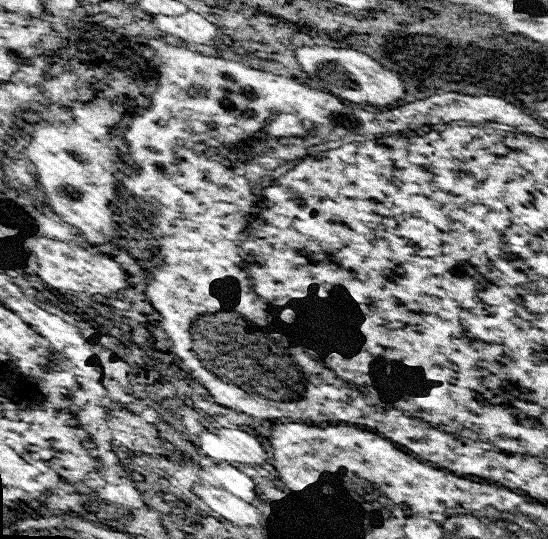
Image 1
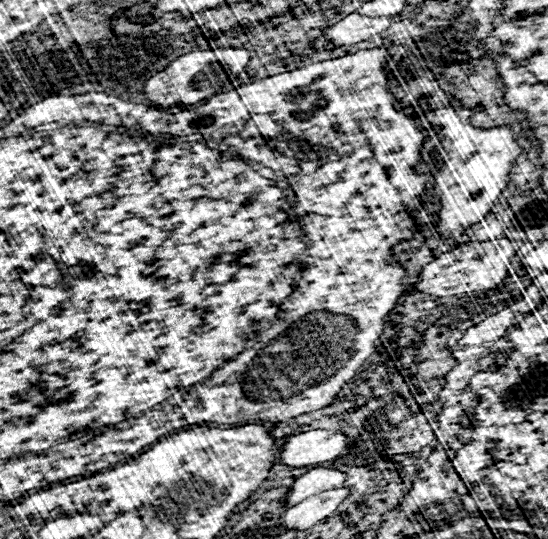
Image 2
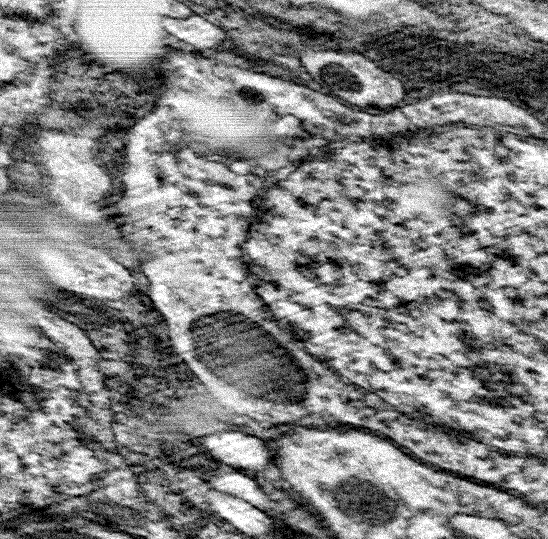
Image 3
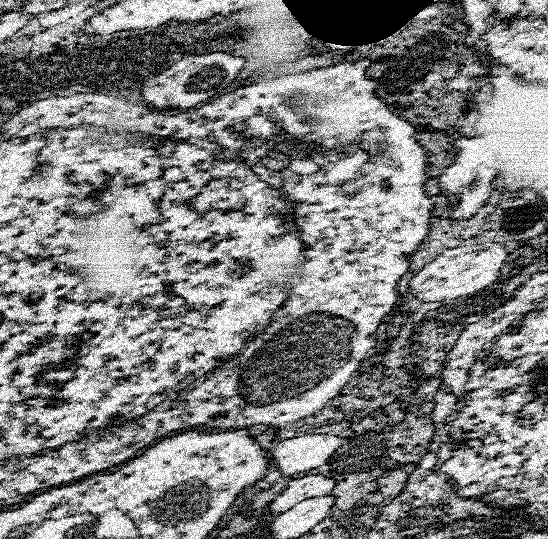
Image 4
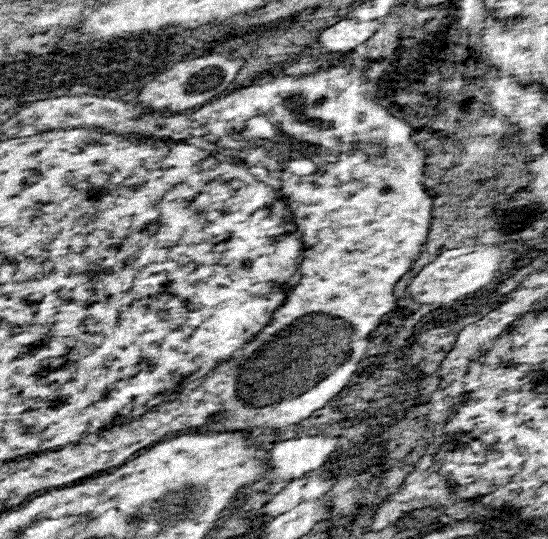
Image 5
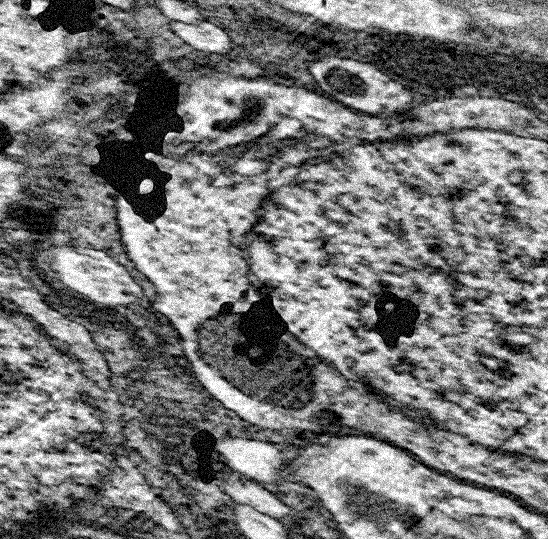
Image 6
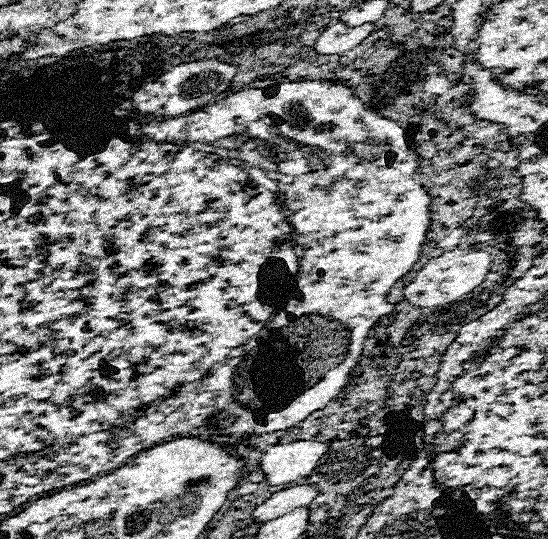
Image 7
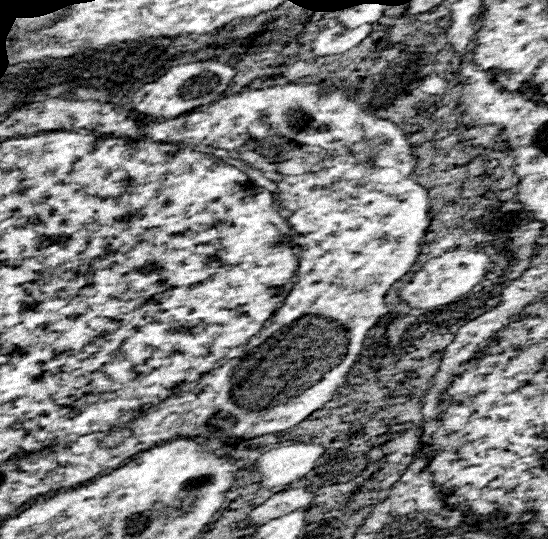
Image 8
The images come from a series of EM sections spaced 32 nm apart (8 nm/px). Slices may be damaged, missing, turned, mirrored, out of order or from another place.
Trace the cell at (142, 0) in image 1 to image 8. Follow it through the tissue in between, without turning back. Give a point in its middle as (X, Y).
(369, 12)

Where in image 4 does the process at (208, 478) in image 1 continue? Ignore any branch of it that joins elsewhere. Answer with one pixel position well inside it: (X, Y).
(311, 486)

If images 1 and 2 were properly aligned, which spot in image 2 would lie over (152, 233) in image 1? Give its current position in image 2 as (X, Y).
(395, 233)

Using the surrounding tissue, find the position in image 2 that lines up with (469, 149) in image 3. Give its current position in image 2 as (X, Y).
(78, 149)

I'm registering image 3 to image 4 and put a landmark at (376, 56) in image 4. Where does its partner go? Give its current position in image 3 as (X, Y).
(171, 56)

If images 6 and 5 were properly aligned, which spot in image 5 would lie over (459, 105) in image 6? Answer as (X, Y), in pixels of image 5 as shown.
(88, 105)

